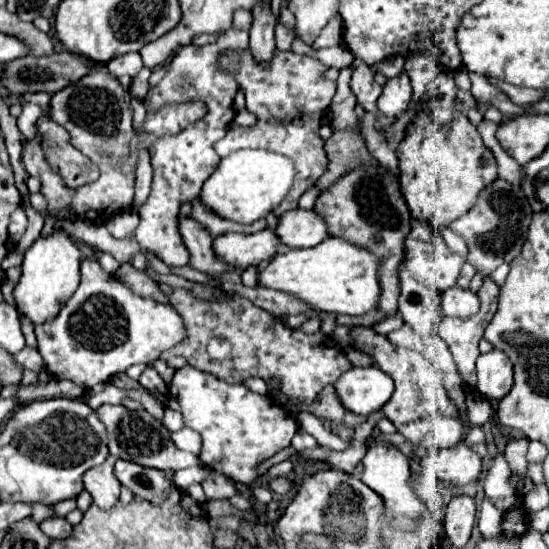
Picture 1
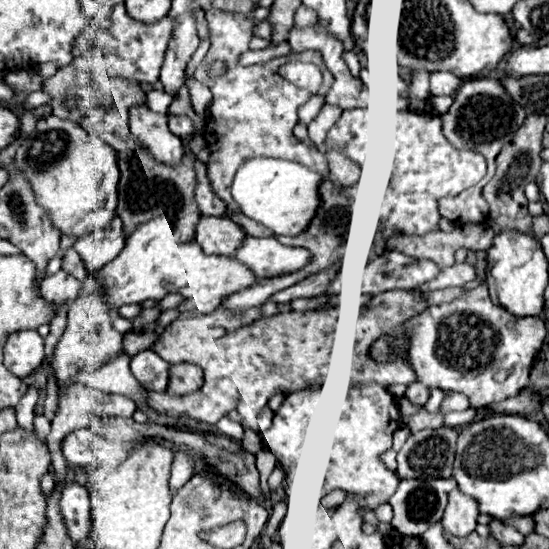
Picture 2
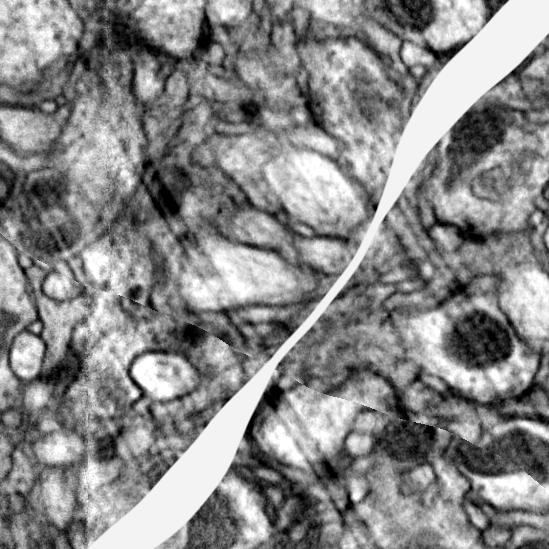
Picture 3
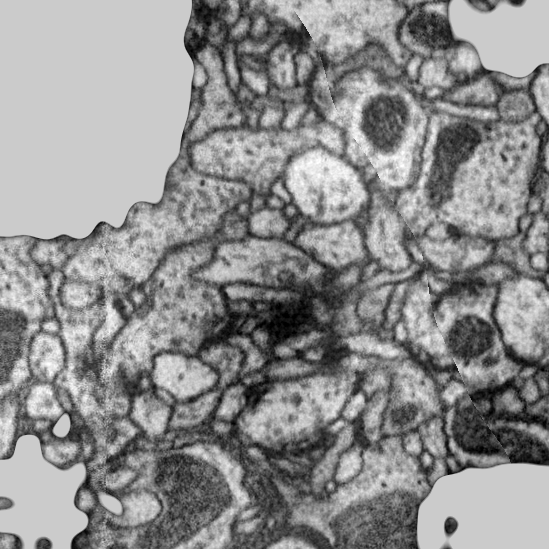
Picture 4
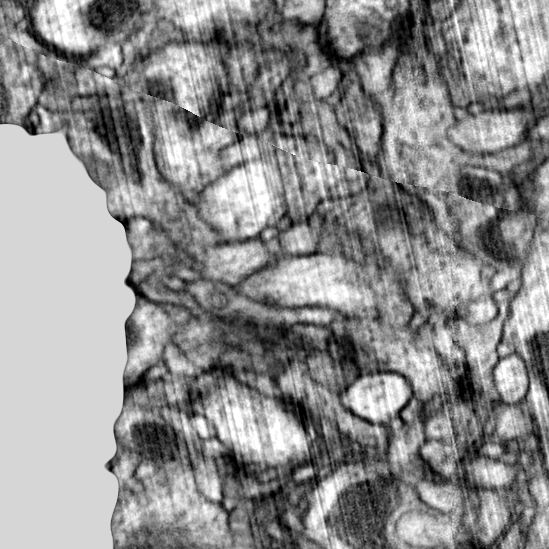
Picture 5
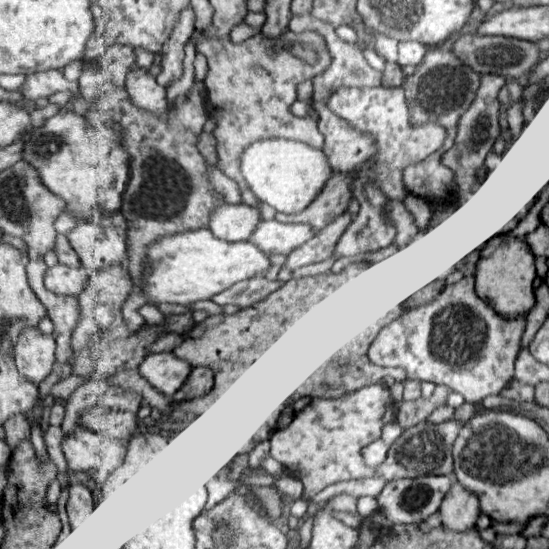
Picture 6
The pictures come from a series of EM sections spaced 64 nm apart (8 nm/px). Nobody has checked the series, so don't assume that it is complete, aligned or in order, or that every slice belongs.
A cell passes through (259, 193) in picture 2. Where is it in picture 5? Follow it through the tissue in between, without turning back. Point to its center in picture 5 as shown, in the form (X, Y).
(237, 206)

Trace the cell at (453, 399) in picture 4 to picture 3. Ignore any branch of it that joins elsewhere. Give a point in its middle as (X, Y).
(488, 415)

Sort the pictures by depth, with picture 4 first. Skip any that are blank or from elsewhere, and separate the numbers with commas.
4, 5, 3, 1, 6, 2

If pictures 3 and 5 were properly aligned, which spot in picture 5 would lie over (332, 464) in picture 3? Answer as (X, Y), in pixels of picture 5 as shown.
(235, 465)

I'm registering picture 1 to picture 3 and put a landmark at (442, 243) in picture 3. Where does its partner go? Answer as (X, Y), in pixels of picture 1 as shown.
(125, 231)

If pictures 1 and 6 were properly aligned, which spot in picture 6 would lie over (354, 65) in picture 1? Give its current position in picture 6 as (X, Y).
(181, 50)

